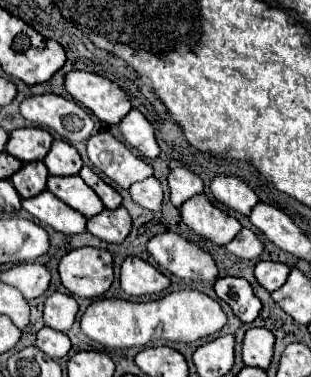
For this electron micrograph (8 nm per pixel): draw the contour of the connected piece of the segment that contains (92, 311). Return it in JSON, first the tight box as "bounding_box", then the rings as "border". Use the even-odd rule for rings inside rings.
{"bounding_box":[80,290,226,348],"border":[[[196,290],[172,292],[160,300],[150,300],[150,302],[128,302],[118,298],[96,300],[86,308],[80,320],[82,332],[90,340],[108,348],[146,346],[154,340],[190,344],[204,336],[216,334],[224,324],[226,324],[226,314],[220,308],[220,304]]]}

